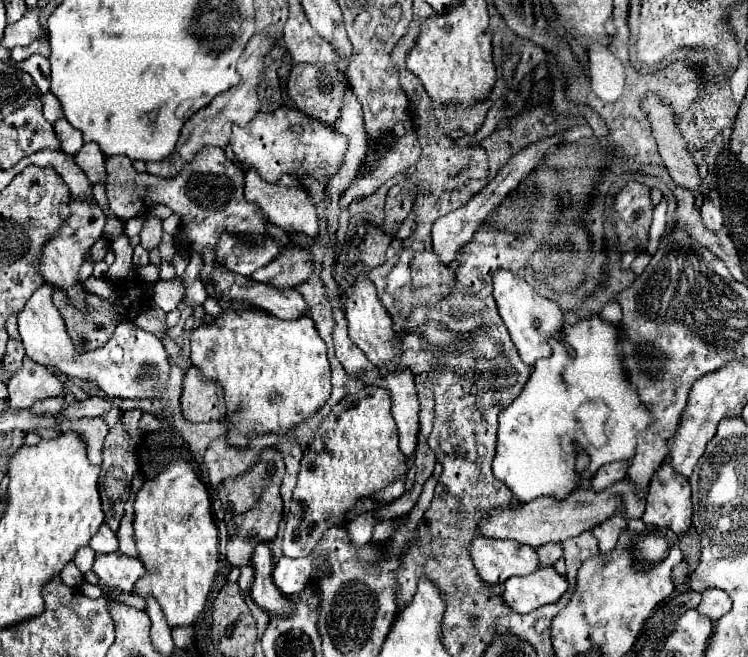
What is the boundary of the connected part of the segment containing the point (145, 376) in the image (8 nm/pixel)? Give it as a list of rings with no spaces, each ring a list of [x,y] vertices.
[[[51,286],[37,288],[19,312],[21,342],[25,346],[27,356],[33,362],[55,366],[59,372],[71,378],[91,380],[99,384],[99,388],[103,388],[107,396],[115,396],[115,398],[153,400],[157,398],[159,390],[167,388],[171,364],[167,360],[167,352],[161,340],[155,334],[137,328],[133,322],[121,322],[103,348],[97,348],[95,352],[87,352],[87,354],[77,354],[71,344],[71,338],[65,332],[63,318],[59,316],[57,308],[53,308],[51,304],[51,292],[53,292]]]

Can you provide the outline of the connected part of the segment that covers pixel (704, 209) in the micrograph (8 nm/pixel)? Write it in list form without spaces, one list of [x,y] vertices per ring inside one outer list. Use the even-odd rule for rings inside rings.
[[[711,190],[701,206],[701,216],[703,216],[703,224],[707,226],[707,230],[717,232],[723,226],[723,214],[721,214],[721,200],[717,190]]]

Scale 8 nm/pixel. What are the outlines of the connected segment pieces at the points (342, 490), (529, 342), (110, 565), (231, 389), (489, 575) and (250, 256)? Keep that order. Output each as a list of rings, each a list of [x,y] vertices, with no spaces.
[[[363,386],[359,392],[345,396],[337,406],[331,408],[329,416],[321,422],[313,442],[303,452],[301,458],[301,470],[299,480],[293,490],[293,500],[289,506],[289,516],[285,524],[283,534],[283,554],[287,558],[305,558],[311,554],[313,544],[317,544],[323,536],[323,532],[329,526],[343,526],[345,514],[355,506],[359,498],[365,498],[389,482],[393,482],[397,476],[405,474],[407,464],[403,460],[403,454],[399,450],[399,432],[397,424],[391,414],[393,400],[387,388],[383,386]]]
[[[497,270],[493,274],[493,296],[497,302],[499,316],[503,318],[505,326],[509,330],[509,336],[511,336],[513,344],[517,346],[523,362],[527,366],[533,366],[537,362],[537,358],[549,356],[551,354],[549,338],[553,334],[557,336],[563,326],[563,314],[561,314],[561,308],[557,306],[557,302],[537,294],[537,290],[531,284],[527,284],[523,278],[513,274],[511,270]]]
[[[121,552],[113,554],[97,554],[93,572],[107,586],[117,586],[123,592],[131,592],[135,582],[147,574],[147,568],[139,558],[125,556]]]
[[[259,308],[221,312],[213,318],[211,324],[201,324],[191,332],[191,362],[203,372],[205,378],[223,384],[231,424],[227,440],[233,446],[245,446],[251,434],[287,432],[291,426],[301,424],[317,408],[321,408],[331,394],[327,348],[307,314],[295,320],[279,320]]]
[[[477,536],[471,546],[473,564],[487,584],[505,584],[513,576],[527,576],[539,568],[535,548],[515,540]]]
[[[221,232],[215,246],[215,260],[235,274],[251,276],[281,254],[283,244],[263,234],[231,234]]]

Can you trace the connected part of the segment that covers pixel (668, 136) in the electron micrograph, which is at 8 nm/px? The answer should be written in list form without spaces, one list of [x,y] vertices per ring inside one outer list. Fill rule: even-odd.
[[[653,93],[648,94],[642,101],[643,110],[646,112],[653,136],[659,146],[659,156],[663,158],[663,164],[671,172],[675,184],[681,182],[681,186],[687,188],[699,188],[701,178],[695,166],[695,160],[689,152],[689,144],[683,140],[681,132],[675,126],[675,118],[671,108],[663,106]],[[679,168],[681,170],[681,180],[679,180]]]

